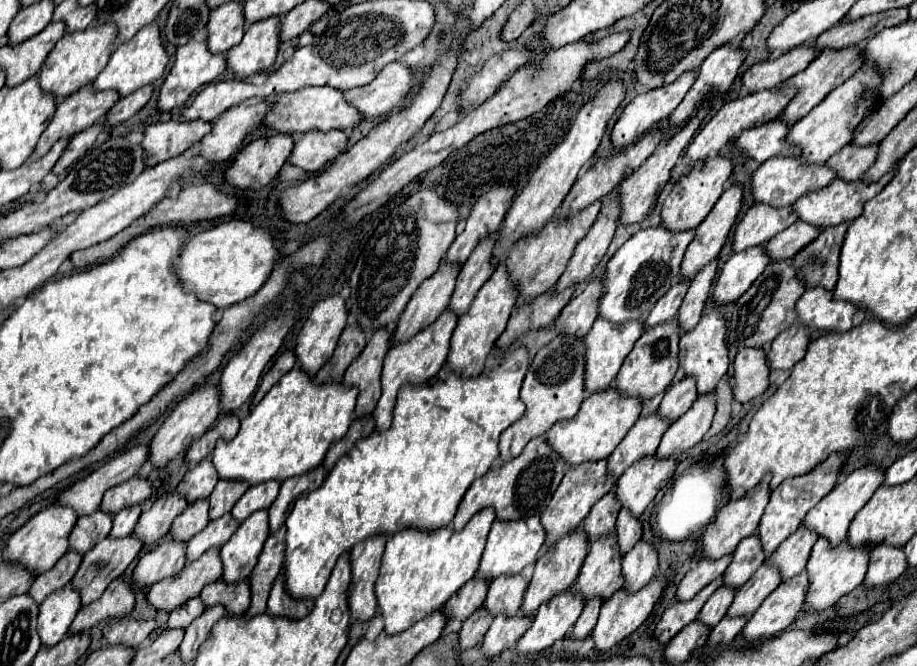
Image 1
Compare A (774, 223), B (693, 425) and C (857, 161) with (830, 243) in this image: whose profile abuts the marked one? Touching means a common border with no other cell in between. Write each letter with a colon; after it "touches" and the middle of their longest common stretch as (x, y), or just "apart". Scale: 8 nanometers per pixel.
A: apart
B: apart
C: apart

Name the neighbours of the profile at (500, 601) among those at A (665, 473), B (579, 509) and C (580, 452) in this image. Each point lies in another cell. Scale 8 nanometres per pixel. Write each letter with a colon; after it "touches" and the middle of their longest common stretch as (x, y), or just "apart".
A: apart
B: apart
C: apart

